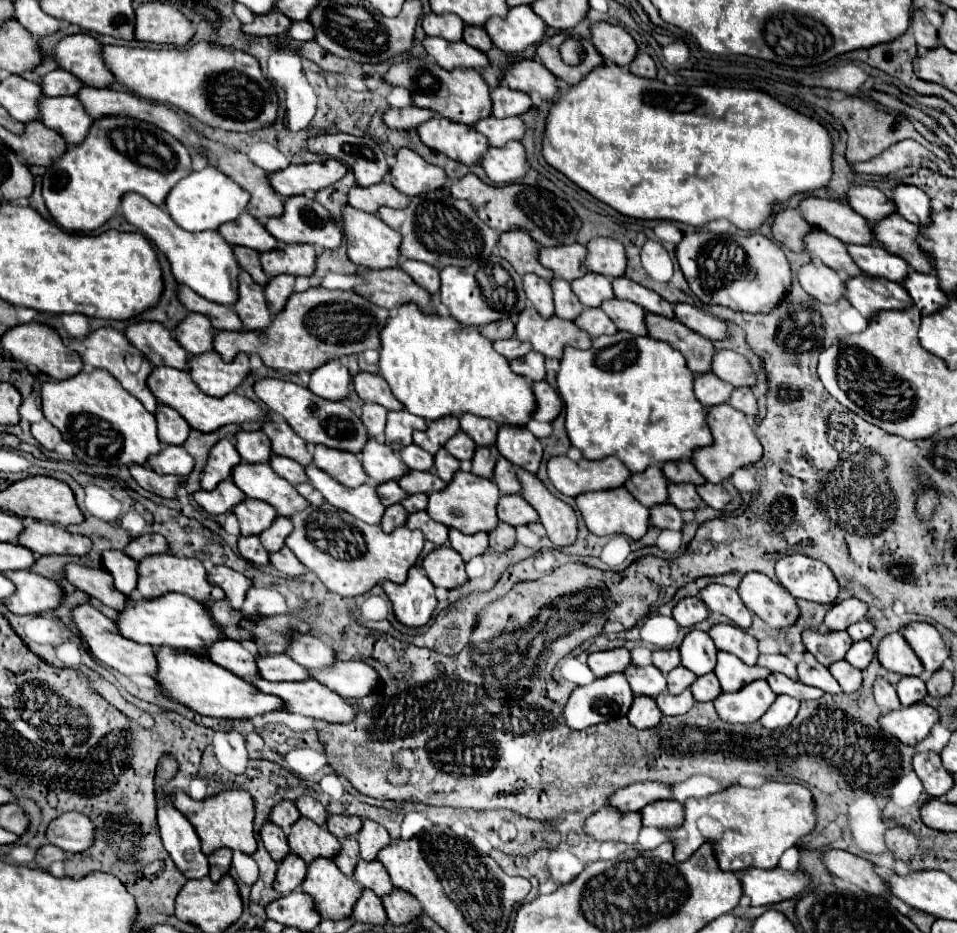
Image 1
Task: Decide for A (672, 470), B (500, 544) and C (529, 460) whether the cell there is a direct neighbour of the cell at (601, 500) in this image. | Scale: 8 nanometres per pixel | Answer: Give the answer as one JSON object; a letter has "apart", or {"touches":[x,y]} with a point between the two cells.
{"A":"apart","B":"apart","C":"apart"}

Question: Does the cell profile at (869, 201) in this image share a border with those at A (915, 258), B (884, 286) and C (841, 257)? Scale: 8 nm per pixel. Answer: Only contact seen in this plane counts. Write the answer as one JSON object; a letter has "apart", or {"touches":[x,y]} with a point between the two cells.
{"A":{"touches":[883,218]},"B":"apart","C":"apart"}

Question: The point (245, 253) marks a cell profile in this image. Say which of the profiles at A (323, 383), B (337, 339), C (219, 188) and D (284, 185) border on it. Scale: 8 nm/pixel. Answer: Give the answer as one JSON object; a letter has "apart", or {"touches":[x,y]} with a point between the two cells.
{"A":"apart","B":"apart","C":"apart","D":"apart"}

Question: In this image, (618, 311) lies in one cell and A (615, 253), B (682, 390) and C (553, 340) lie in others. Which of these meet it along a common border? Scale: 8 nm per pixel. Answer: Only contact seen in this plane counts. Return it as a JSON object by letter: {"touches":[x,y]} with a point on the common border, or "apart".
{"A":"apart","B":{"touches":[632,333]},"C":"apart"}

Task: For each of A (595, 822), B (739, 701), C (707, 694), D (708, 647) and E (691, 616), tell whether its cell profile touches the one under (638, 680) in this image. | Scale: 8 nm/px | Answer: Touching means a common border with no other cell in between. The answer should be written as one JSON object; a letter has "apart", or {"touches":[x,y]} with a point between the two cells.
{"A":"apart","B":"apart","C":"apart","D":"apart","E":"apart"}

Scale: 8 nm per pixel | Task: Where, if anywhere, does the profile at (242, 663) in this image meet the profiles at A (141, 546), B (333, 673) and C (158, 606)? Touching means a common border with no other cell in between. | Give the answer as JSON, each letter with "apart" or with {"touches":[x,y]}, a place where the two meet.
{"A":"apart","B":"apart","C":{"touches":[215,642]}}

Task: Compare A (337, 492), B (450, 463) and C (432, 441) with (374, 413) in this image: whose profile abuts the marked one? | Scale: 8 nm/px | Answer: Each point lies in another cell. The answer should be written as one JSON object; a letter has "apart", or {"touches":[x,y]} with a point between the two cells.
{"A":"apart","B":"apart","C":"apart"}

